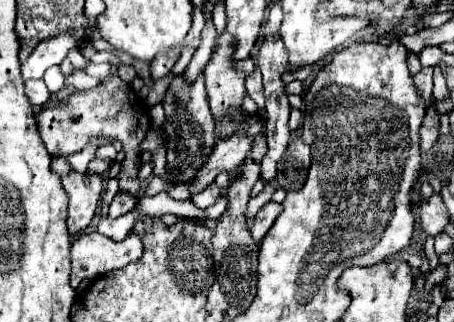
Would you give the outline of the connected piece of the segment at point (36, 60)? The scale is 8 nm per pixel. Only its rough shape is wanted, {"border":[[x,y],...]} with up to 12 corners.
{"border":[[73,30],[39,42],[23,62],[23,78],[43,78],[71,48],[79,46]]}

